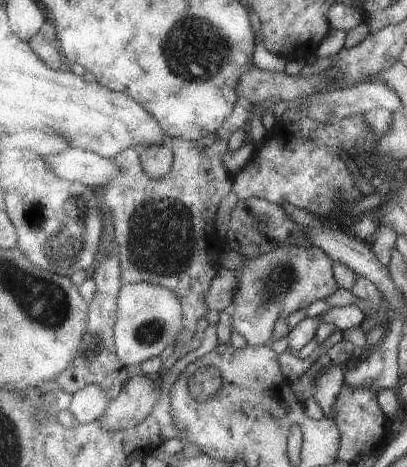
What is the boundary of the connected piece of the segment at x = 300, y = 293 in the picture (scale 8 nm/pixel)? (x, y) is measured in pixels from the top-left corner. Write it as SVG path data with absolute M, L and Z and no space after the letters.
M280 245L263 257L245 257L243 266L235 273L241 280L241 288L232 304L232 328L244 336L248 345L270 347L274 340L275 326L281 314L294 314L296 310L306 309L311 304L332 296L340 287L335 278L334 259L322 247Z

